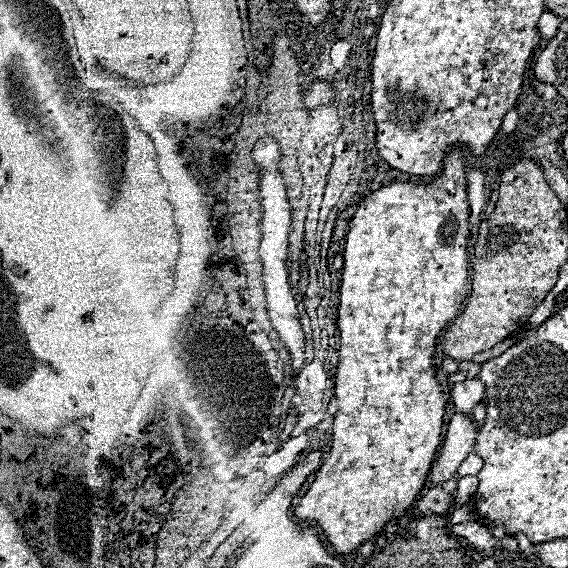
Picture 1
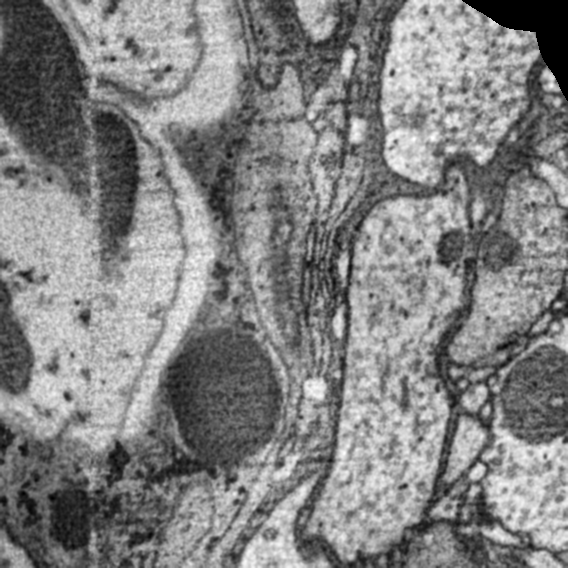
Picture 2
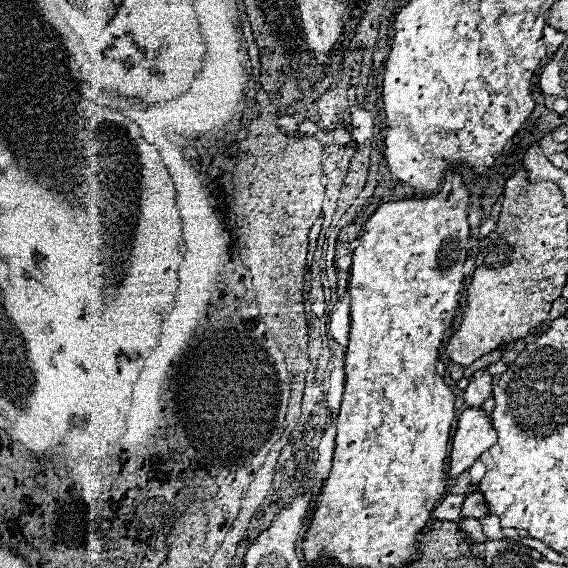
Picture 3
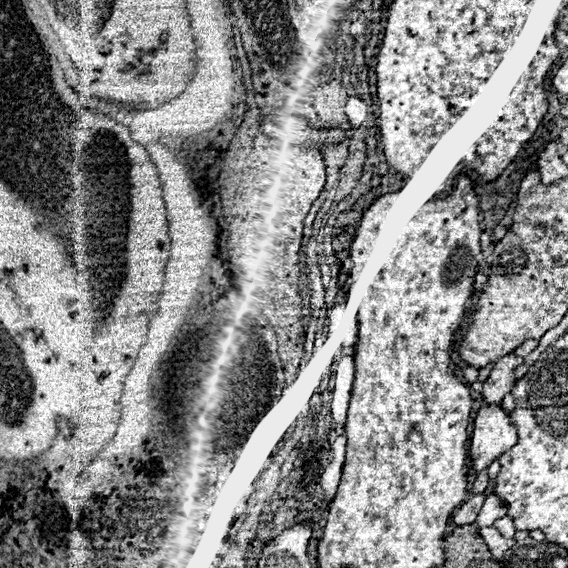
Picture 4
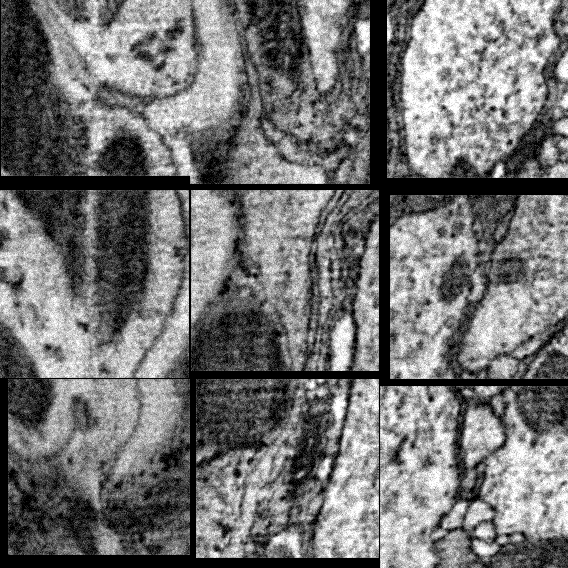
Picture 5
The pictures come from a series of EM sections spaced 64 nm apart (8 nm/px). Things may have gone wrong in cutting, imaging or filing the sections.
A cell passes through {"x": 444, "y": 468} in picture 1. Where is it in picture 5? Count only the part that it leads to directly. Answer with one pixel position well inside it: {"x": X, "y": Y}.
{"x": 481, "y": 435}

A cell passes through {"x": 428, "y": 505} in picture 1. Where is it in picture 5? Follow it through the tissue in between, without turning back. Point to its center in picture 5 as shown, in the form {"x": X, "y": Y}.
{"x": 454, "y": 520}

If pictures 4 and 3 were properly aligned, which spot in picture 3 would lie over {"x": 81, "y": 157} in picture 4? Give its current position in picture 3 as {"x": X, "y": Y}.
{"x": 95, "y": 158}

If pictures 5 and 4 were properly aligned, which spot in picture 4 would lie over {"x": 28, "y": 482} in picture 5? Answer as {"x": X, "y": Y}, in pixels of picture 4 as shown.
{"x": 2, "y": 491}

